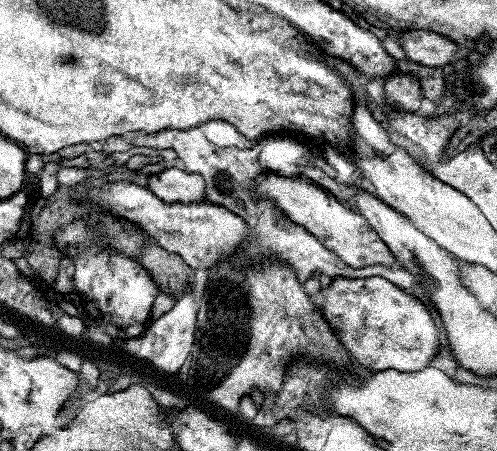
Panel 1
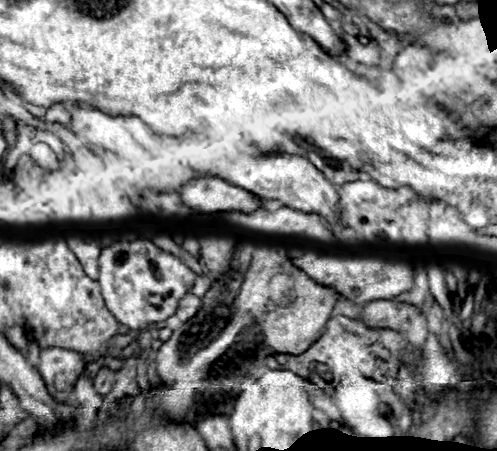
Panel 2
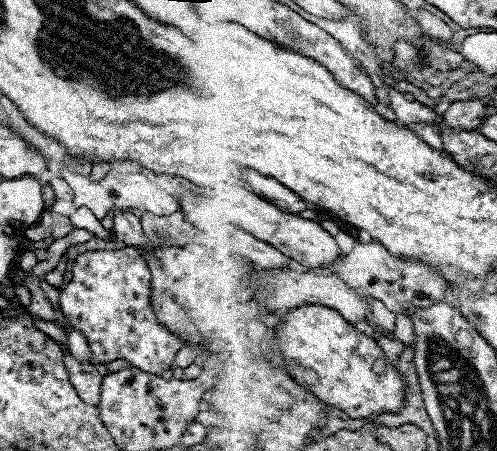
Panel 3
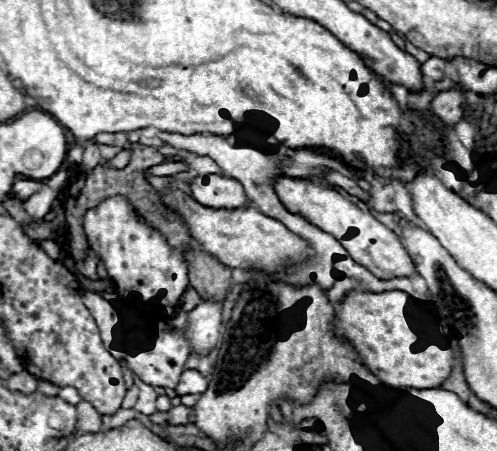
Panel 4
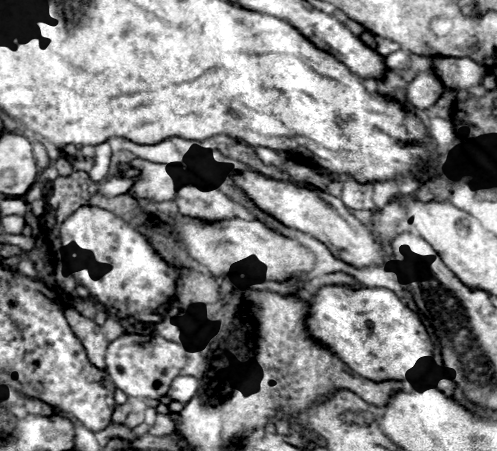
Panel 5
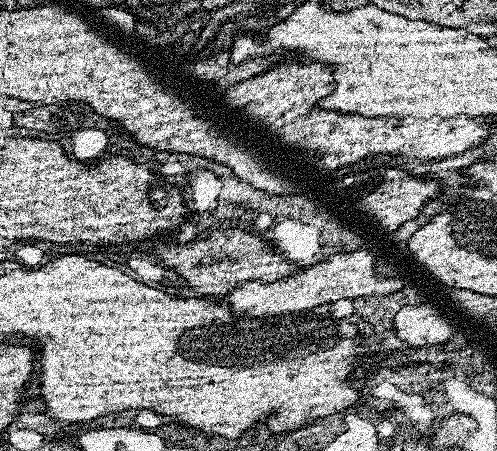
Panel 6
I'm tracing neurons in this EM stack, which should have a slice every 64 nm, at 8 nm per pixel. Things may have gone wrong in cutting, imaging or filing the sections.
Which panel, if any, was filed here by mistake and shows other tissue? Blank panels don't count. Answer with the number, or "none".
6

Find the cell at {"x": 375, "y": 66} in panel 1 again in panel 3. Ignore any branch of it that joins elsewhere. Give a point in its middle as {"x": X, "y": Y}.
{"x": 276, "y": 23}

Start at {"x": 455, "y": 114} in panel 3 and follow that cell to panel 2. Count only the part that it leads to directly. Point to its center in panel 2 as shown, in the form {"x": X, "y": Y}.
{"x": 414, "y": 66}

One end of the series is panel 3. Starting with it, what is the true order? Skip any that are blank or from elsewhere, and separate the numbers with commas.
3, 2, 5, 4, 1

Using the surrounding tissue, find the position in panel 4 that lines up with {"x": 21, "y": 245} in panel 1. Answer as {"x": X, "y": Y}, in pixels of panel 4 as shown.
{"x": 56, "y": 229}

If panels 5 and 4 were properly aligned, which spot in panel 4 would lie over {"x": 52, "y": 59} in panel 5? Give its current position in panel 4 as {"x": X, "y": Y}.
{"x": 85, "y": 44}

